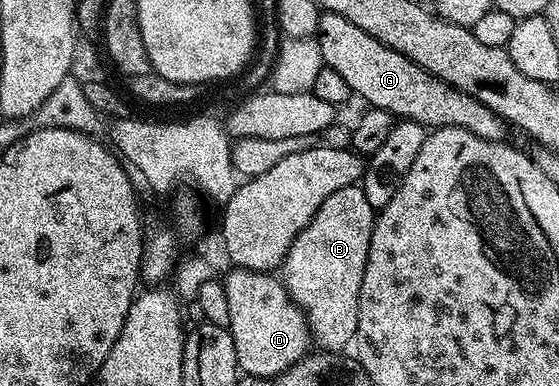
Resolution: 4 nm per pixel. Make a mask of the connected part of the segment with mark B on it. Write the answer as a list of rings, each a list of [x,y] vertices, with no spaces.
[[[361,184],[349,185],[320,203],[320,211],[296,235],[286,260],[280,266],[280,280],[310,323],[313,344],[322,351],[342,351],[353,342],[358,326],[360,283],[368,259],[376,210],[364,199]]]

